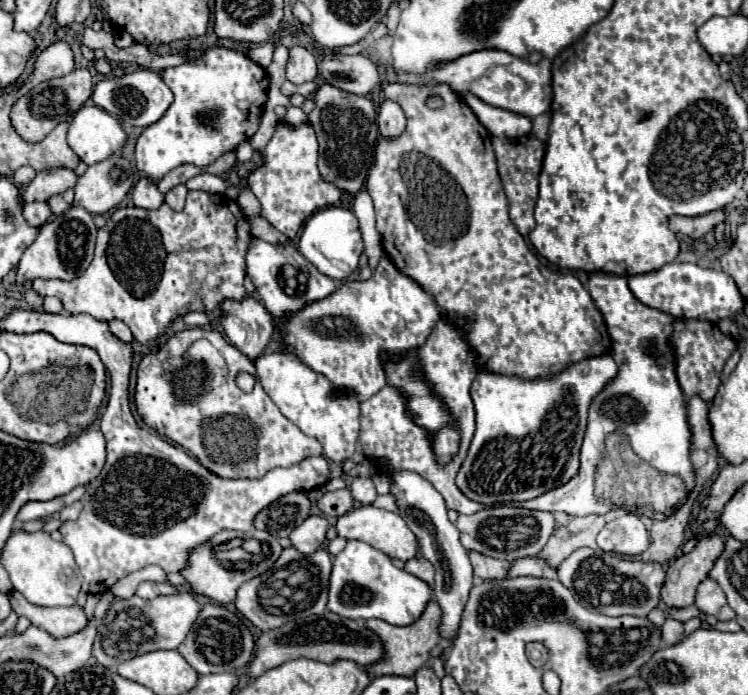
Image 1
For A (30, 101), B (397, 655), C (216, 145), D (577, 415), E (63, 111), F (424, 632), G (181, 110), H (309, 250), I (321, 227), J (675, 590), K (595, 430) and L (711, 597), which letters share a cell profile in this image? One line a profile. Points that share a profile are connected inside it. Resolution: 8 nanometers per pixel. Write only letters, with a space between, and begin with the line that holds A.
A E
B F
C G
D
H I
J
K
L

